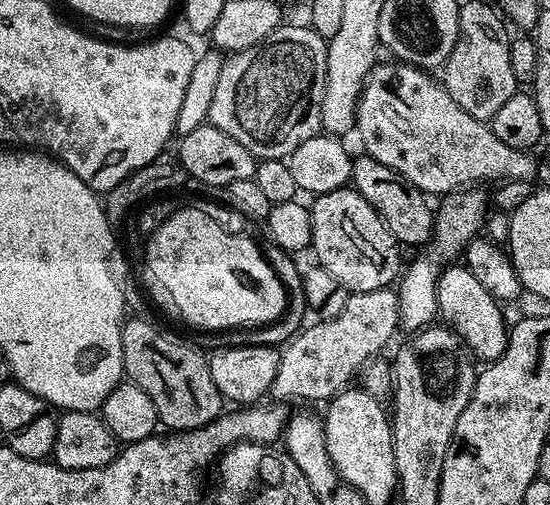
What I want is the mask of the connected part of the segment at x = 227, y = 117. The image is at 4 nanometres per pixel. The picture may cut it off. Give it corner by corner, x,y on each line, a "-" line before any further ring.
285,25
273,29
267,37
260,39
260,43
239,53
229,54
232,63
223,60
218,76
220,83
214,84
212,103
208,103
206,108
212,109
214,115
209,124
240,143
244,151
264,161
283,156
278,144
288,140
294,128
301,123
310,88
316,85
319,53
324,45
323,38
313,28

